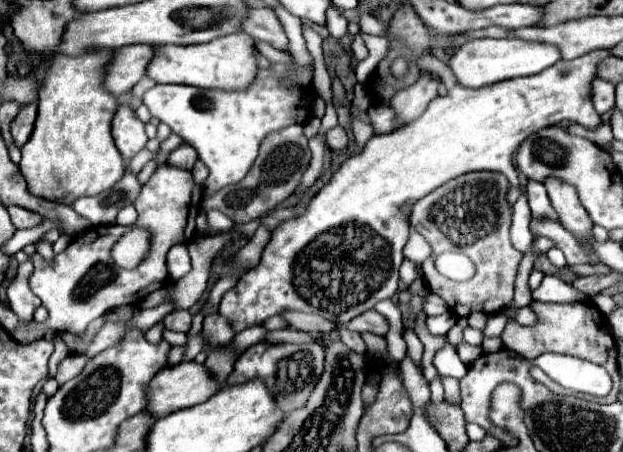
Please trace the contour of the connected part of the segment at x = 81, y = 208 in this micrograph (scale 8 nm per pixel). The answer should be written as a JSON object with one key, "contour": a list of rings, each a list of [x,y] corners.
{"contour":[[[127,167],[125,175],[109,191],[95,197],[81,197],[73,203],[73,209],[93,225],[113,225],[117,211],[125,205],[131,205],[139,193],[141,183],[137,175]]]}

